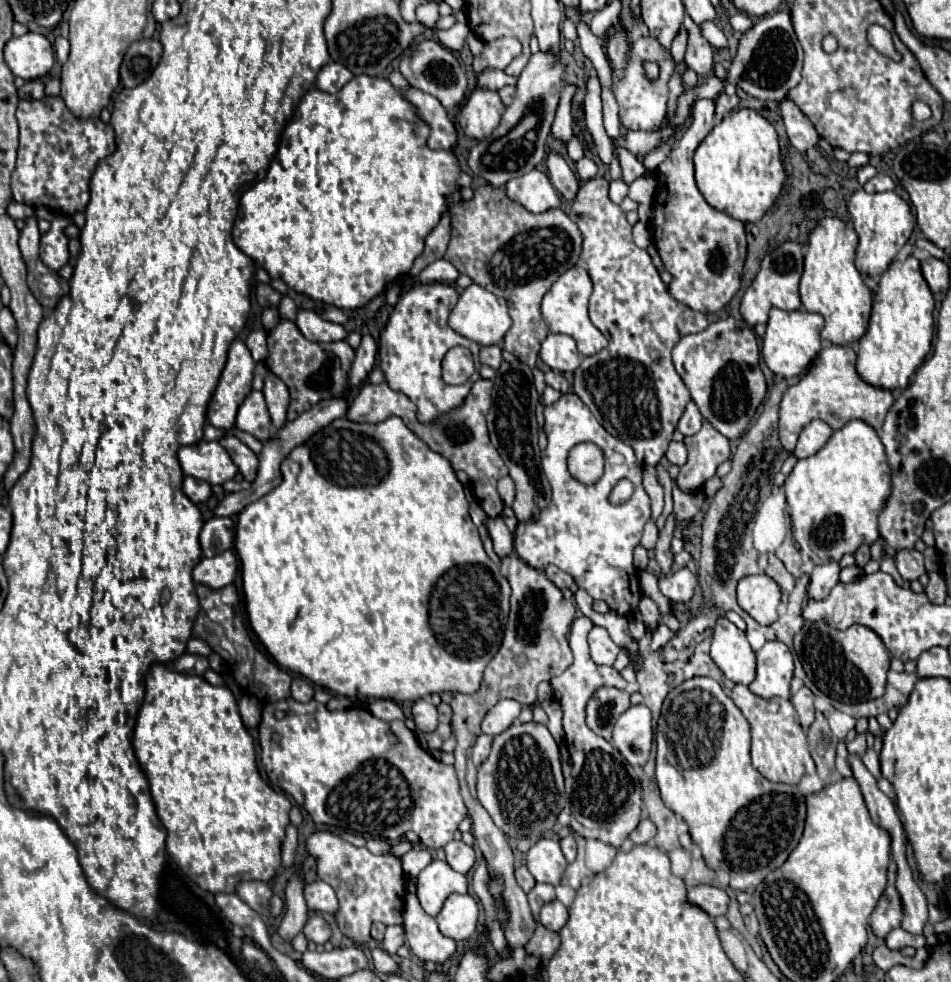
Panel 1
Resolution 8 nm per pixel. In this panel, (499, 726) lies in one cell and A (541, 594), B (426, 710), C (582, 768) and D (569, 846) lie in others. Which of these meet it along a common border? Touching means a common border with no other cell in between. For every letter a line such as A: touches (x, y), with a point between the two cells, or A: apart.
A: touches (494, 705)
B: apart
C: apart
D: apart

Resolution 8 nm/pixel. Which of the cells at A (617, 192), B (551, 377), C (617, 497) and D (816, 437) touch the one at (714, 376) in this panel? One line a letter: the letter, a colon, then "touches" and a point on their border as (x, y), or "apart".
A: apart
B: apart
C: apart
D: apart

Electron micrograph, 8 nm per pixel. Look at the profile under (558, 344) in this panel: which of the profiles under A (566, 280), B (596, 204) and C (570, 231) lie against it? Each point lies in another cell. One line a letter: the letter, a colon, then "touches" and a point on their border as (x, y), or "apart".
A: touches (572, 339)
B: touches (578, 366)
C: touches (540, 347)

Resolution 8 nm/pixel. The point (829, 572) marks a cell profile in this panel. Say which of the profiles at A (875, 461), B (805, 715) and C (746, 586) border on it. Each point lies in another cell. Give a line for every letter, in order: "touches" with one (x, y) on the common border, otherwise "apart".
A: touches (826, 563)
B: apart
C: apart

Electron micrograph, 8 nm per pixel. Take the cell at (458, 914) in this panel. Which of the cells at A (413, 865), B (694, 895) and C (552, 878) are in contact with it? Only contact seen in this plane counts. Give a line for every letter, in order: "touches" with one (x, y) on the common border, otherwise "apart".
A: apart
B: apart
C: apart

